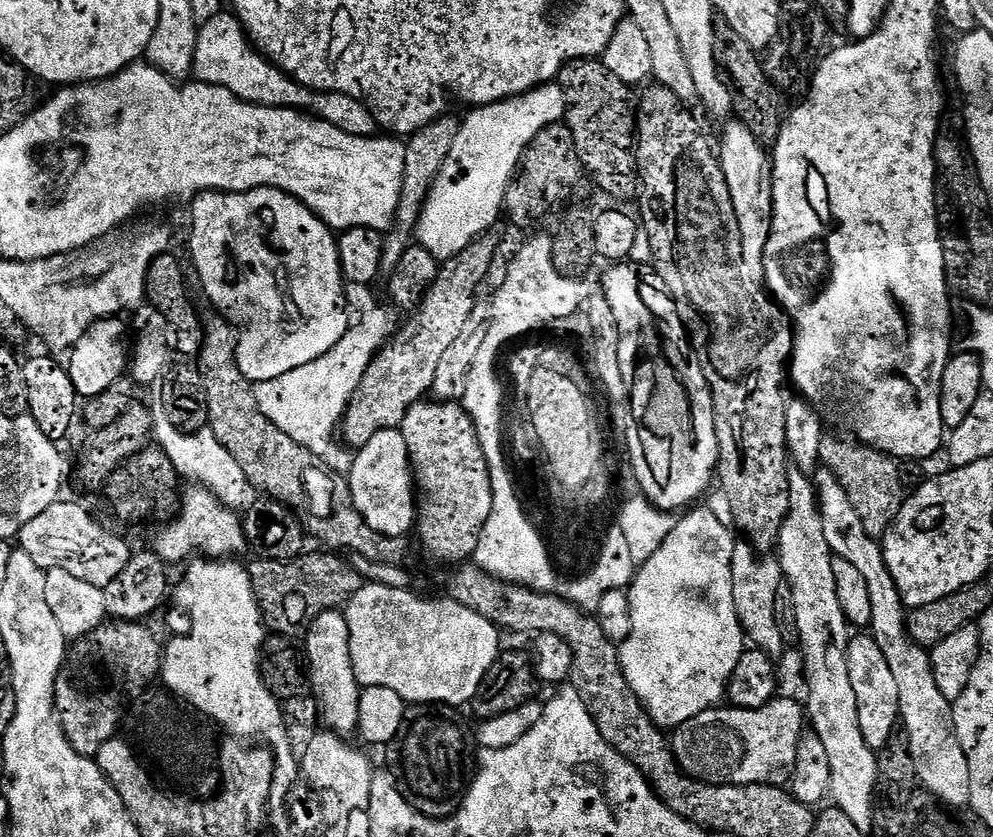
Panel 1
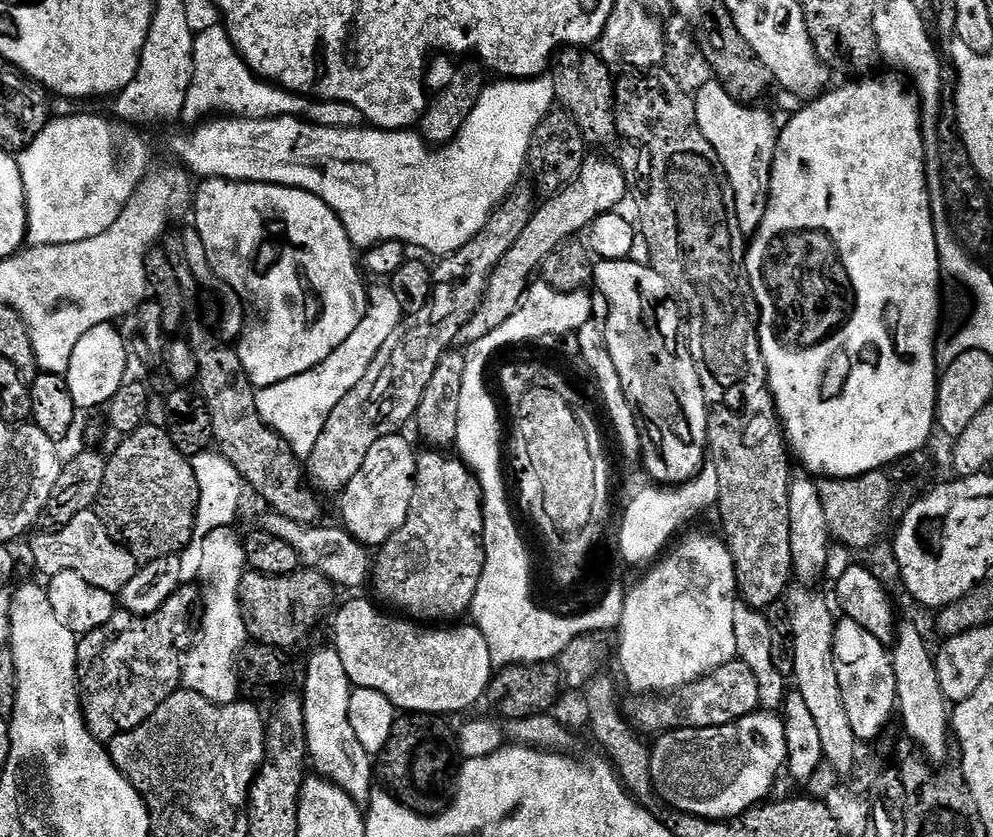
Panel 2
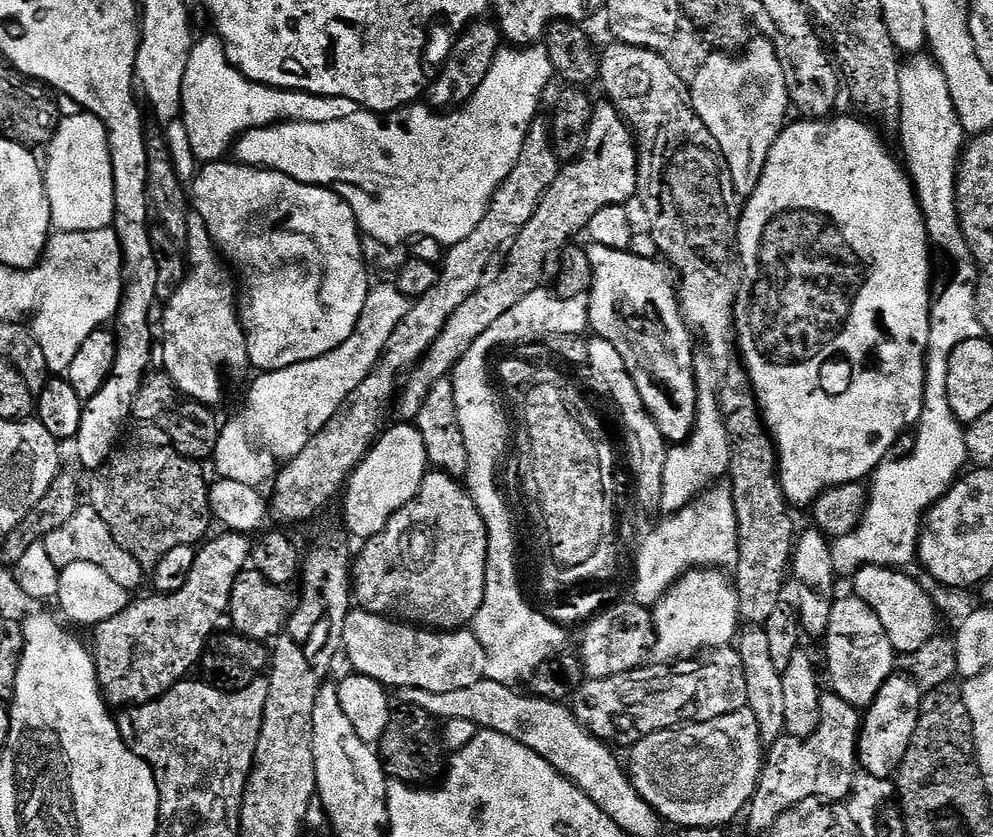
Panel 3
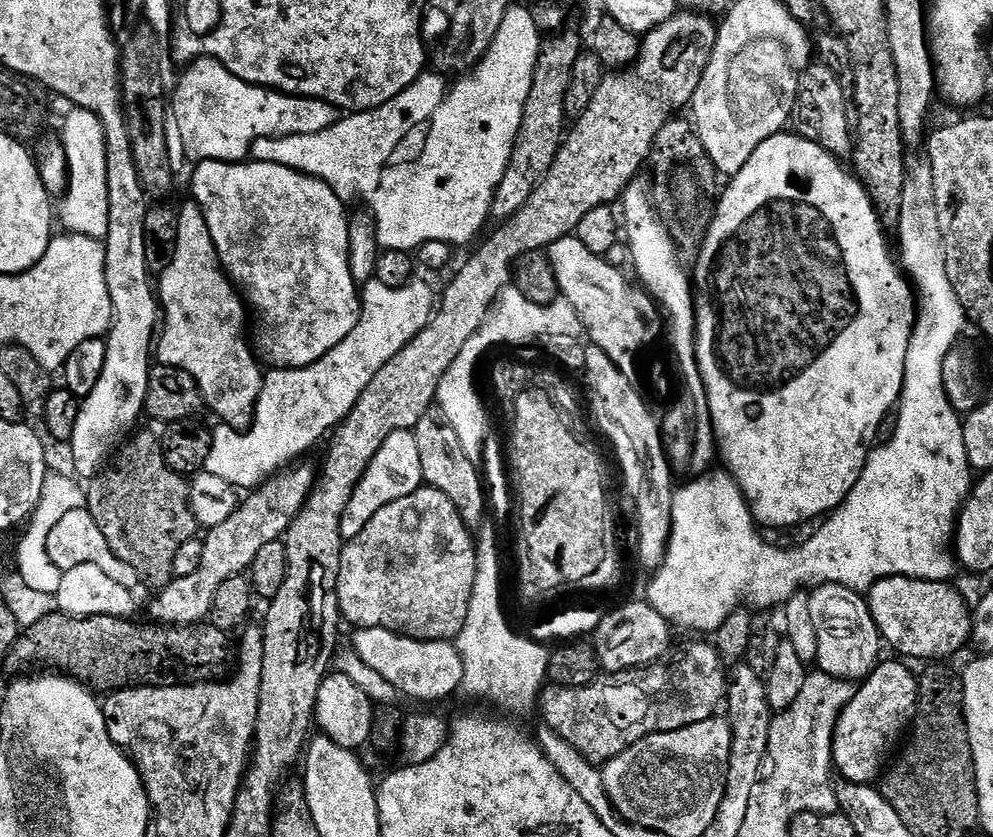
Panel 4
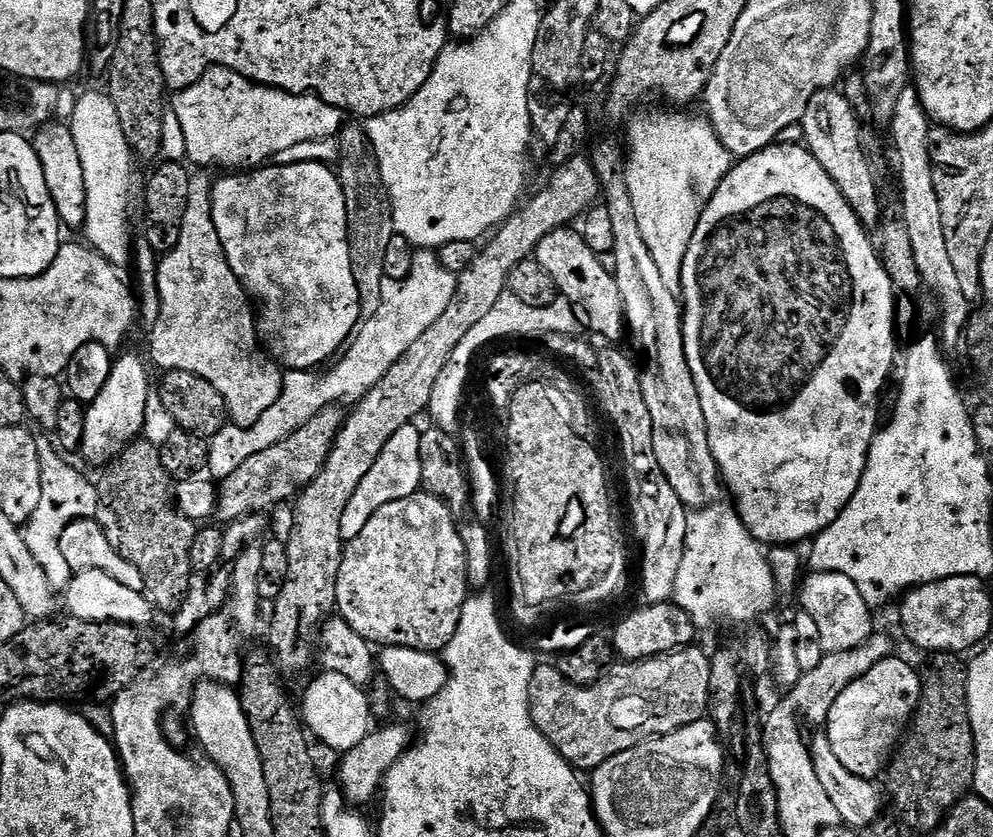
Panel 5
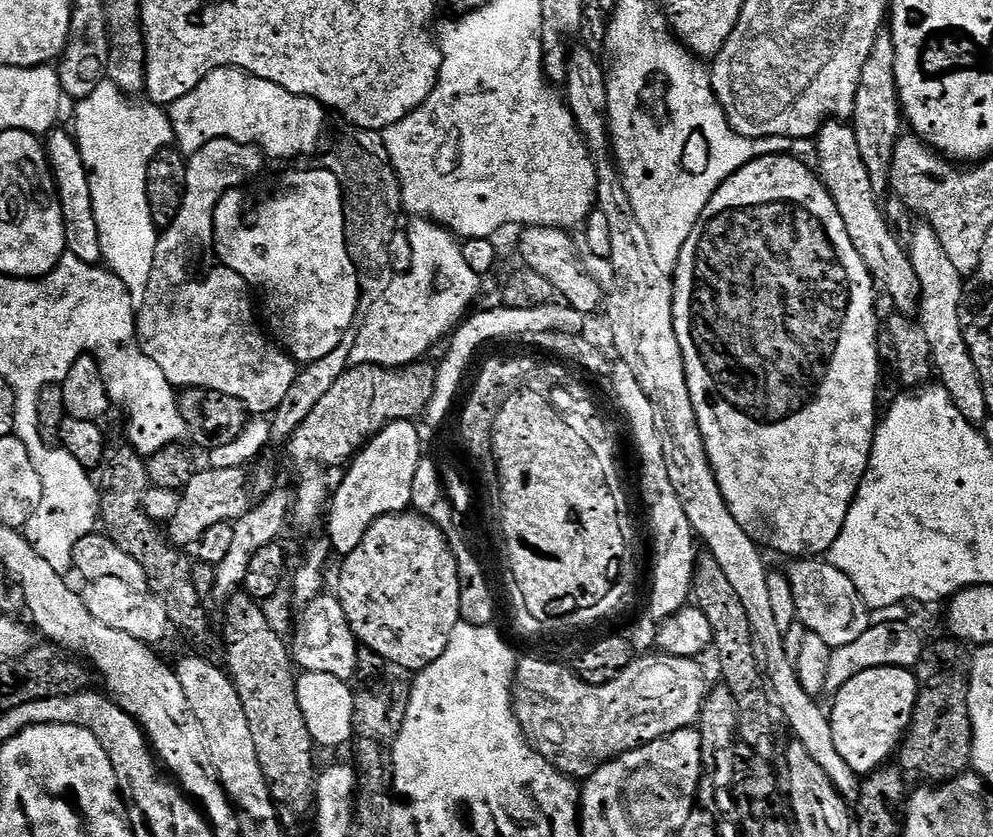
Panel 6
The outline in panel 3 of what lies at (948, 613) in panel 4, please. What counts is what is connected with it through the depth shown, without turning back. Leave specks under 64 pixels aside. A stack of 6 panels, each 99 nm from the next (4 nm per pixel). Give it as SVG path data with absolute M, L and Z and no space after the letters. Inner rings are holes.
M865 565L851 577L851 591L857 600L866 602L872 613L882 622L882 630L897 654L914 652L937 635L938 613L933 599L911 580L905 571Z

